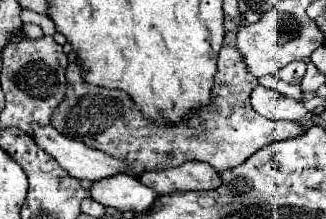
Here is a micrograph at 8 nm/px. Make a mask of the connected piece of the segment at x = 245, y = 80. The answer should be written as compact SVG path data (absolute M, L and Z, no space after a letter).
M223 43L219 57L217 57L217 75L215 75L215 85L211 91L211 103L199 107L197 111L189 113L187 117L183 117L177 123L157 123L145 115L141 115L141 111L137 111L133 99L119 89L105 89L105 87L97 87L91 85L83 79L83 67L79 61L69 63L67 67L67 97L65 101L59 105L57 113L53 115L53 127L61 133L67 135L71 139L83 141L85 145L103 151L111 157L117 157L121 161L127 163L127 175L141 175L141 171L147 169L167 169L167 167L177 167L185 161L205 161L209 165L215 167L215 171L225 171L225 169L233 169L237 165L241 165L245 159L249 159L255 151L259 151L261 147L265 147L267 143L275 143L275 141L285 141L285 139L293 139L305 133L305 129L297 123L297 121L271 121L265 119L263 115L255 113L251 107L251 91L257 85L257 77L249 75L249 69L245 67L245 59L243 55L229 43Z

